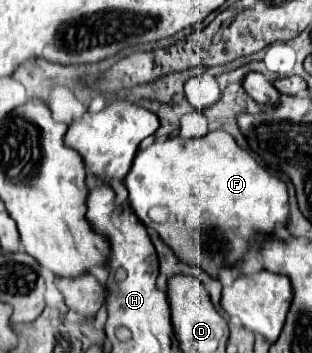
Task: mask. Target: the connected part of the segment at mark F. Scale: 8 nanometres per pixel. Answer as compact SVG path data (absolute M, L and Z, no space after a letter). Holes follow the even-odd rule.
M211 131L195 139L171 137L165 141L155 141L153 145L137 153L133 167L125 175L123 183L129 191L129 207L133 209L133 213L147 227L155 229L181 261L195 263L211 275L217 275L223 265L241 261L253 233L259 231L271 235L277 223L287 223L289 219L289 195L285 183L259 165L251 153L241 149L235 139L225 131ZM153 207L165 209L167 221L159 223L151 219L149 213Z

